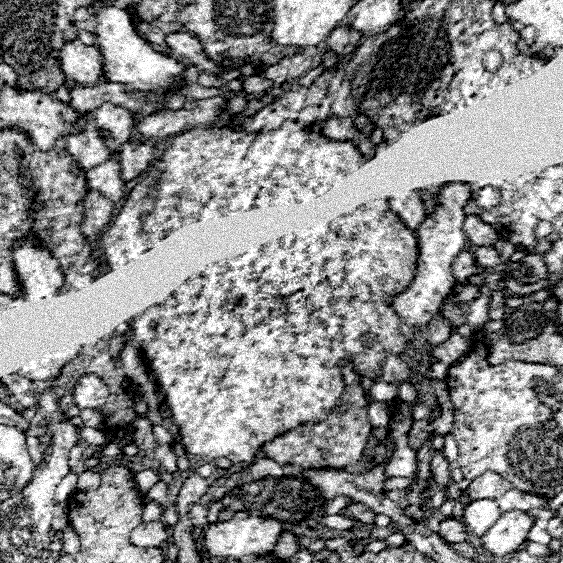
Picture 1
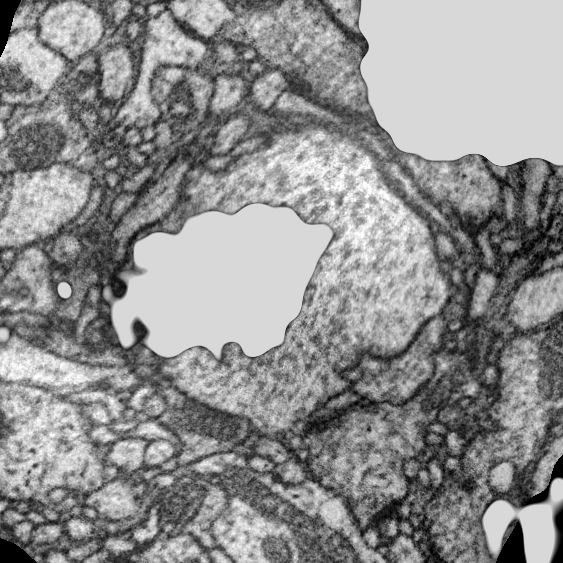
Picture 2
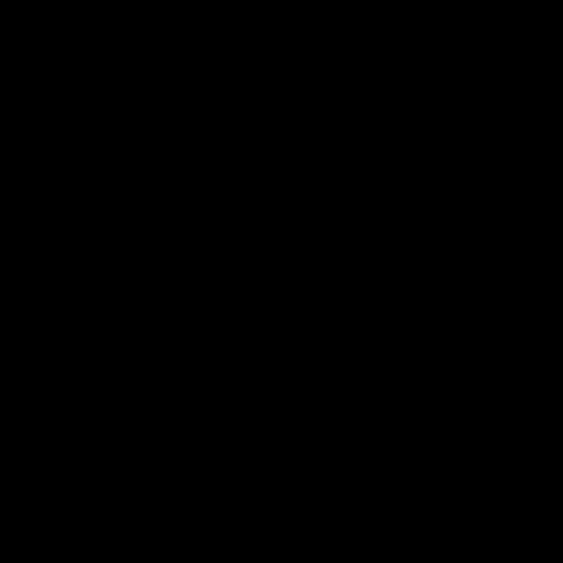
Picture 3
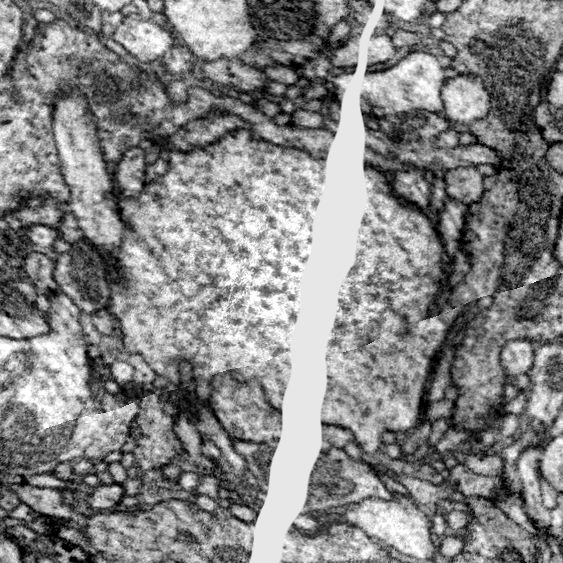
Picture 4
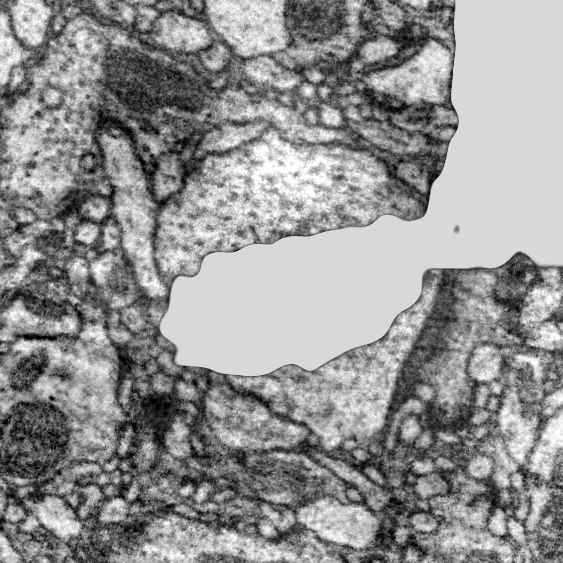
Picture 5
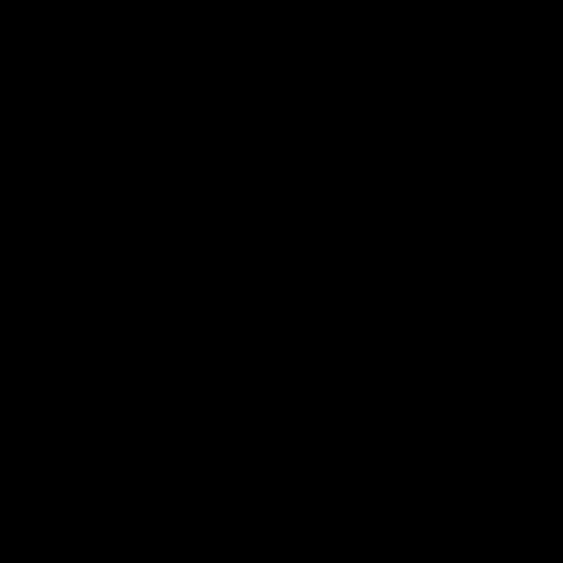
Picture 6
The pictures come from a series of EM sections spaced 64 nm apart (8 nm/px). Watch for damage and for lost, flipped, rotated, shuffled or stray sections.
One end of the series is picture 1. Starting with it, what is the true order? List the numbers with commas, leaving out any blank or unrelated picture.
1, 5, 4, 2

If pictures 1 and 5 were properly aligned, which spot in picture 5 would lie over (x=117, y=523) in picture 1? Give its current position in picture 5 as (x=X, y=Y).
(x=452, y=509)

